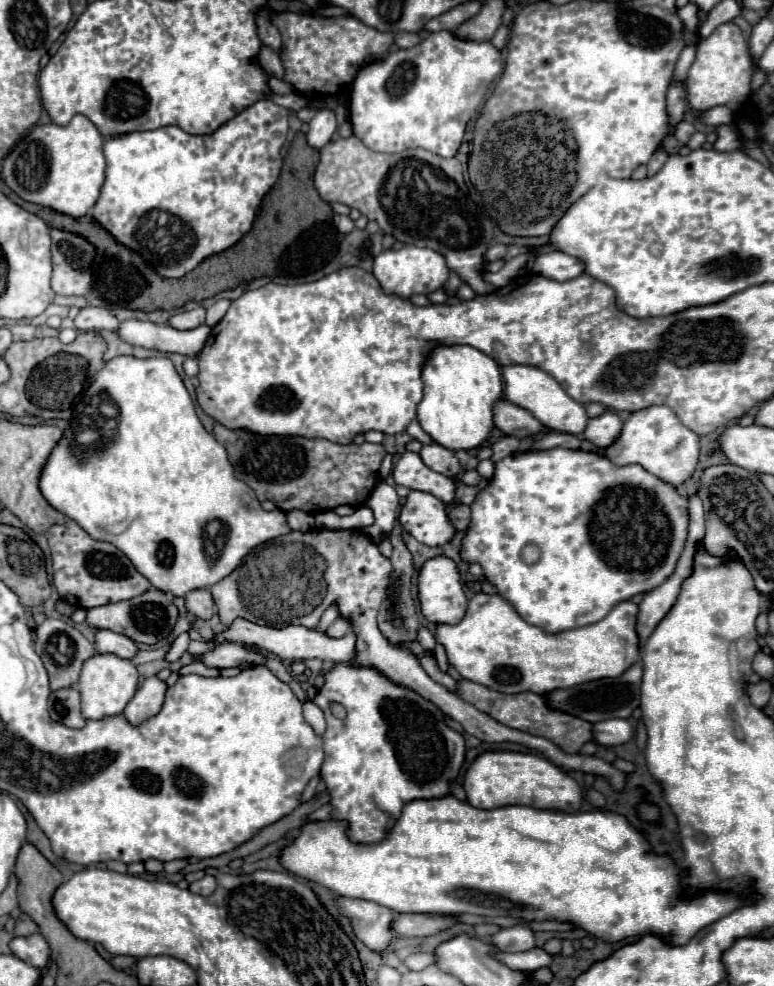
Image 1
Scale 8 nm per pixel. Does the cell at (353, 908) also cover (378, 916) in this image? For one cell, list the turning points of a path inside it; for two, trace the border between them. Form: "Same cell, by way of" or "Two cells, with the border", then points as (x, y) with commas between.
Same cell, by way of (366, 915)

